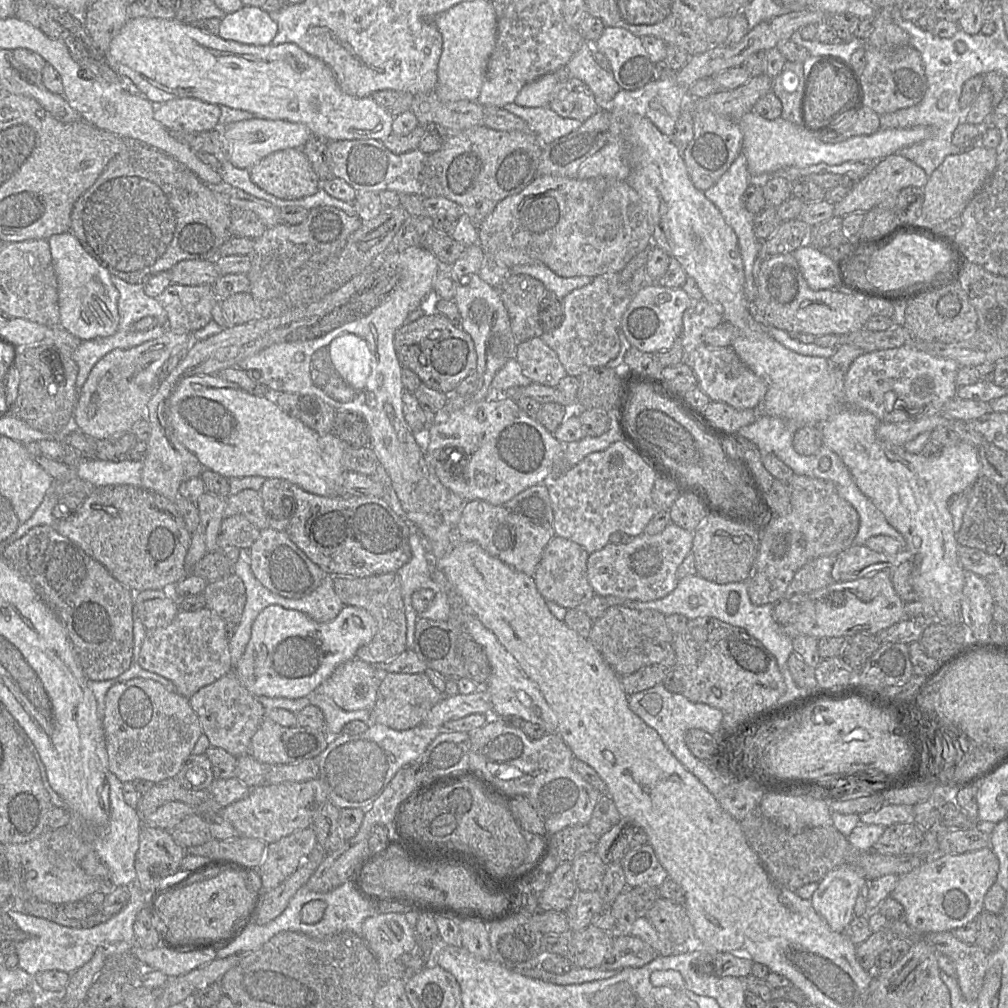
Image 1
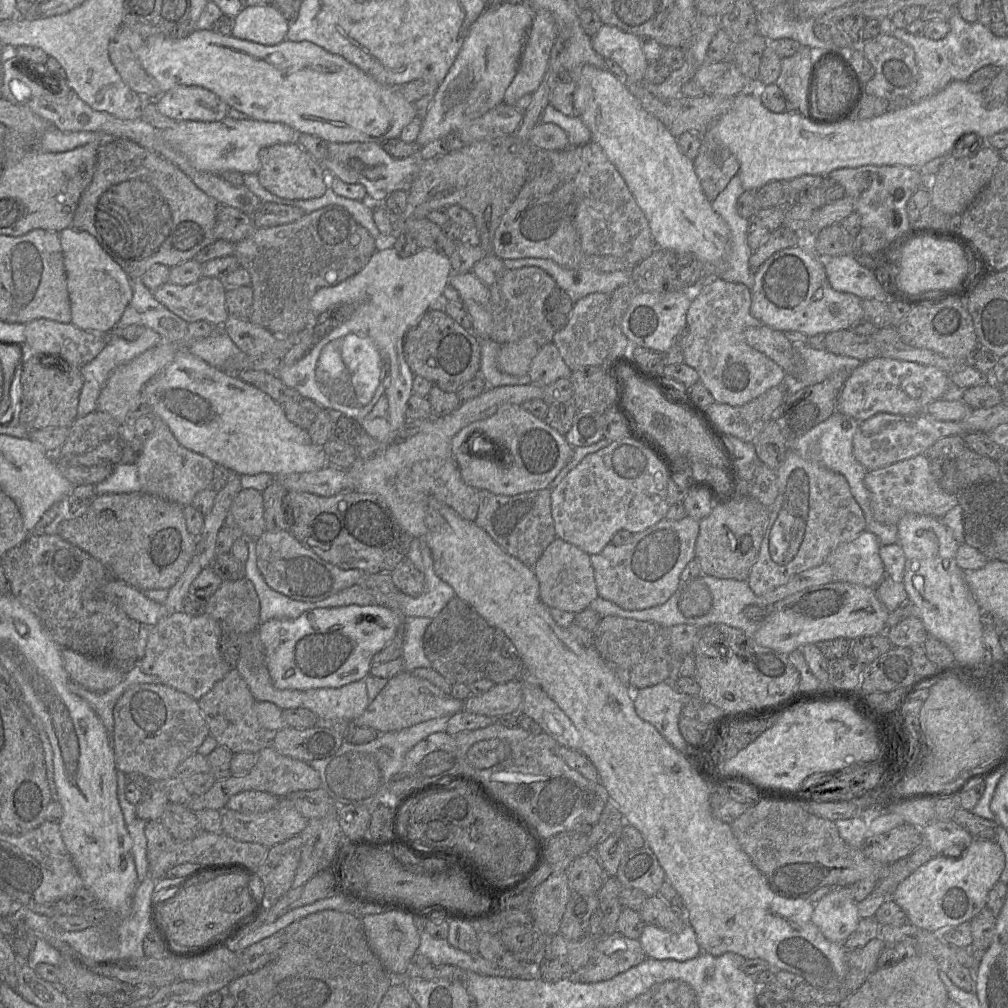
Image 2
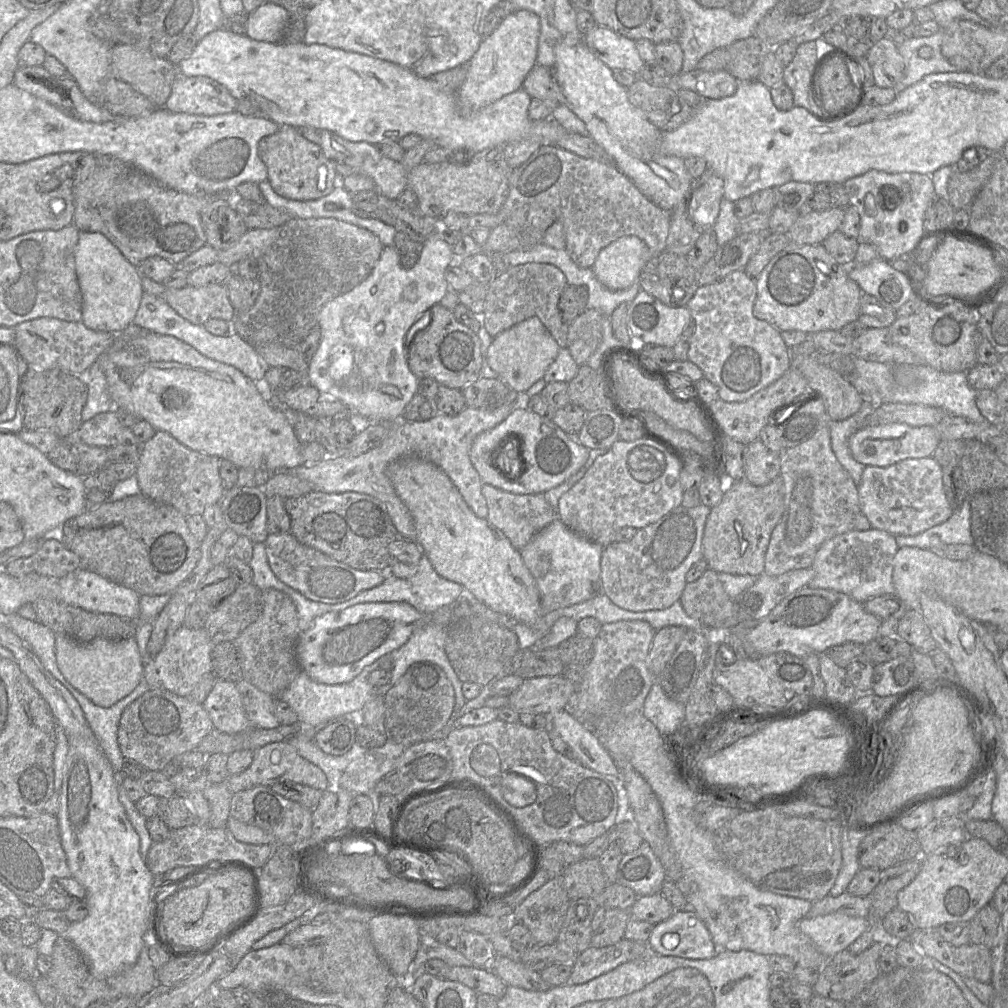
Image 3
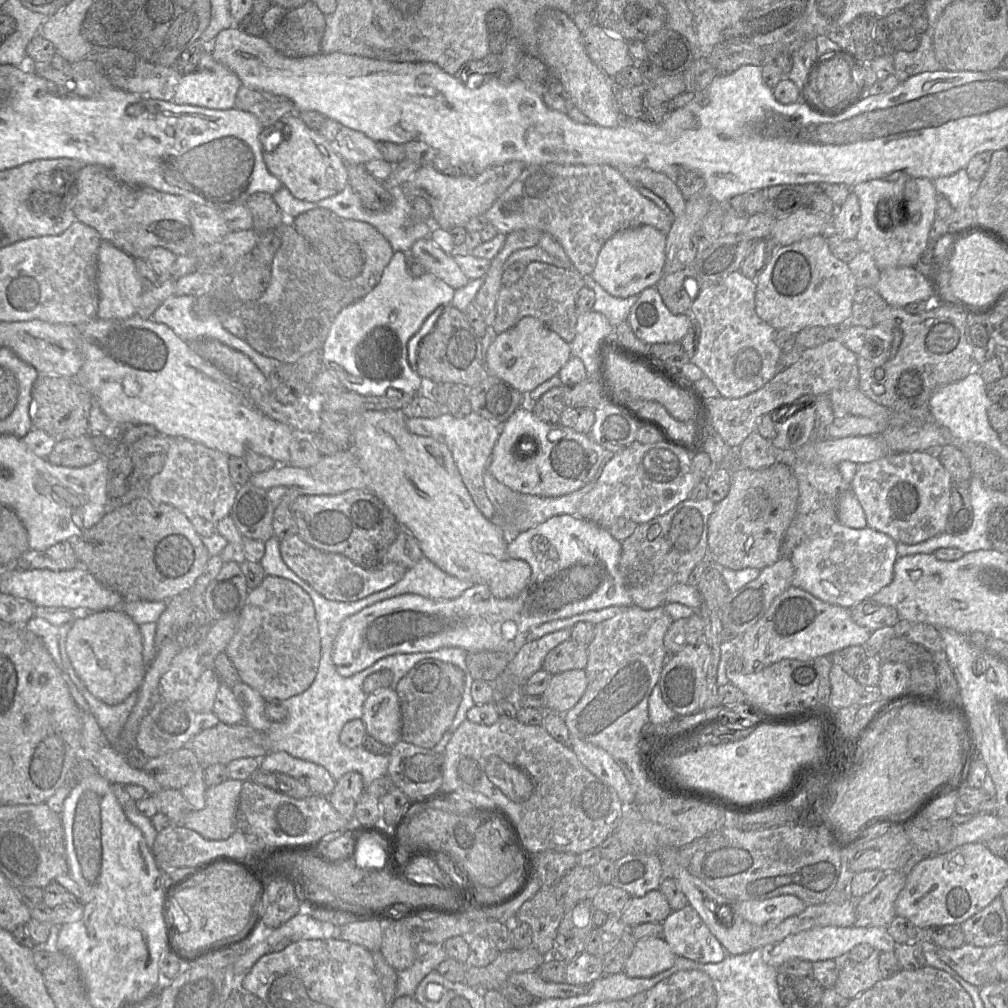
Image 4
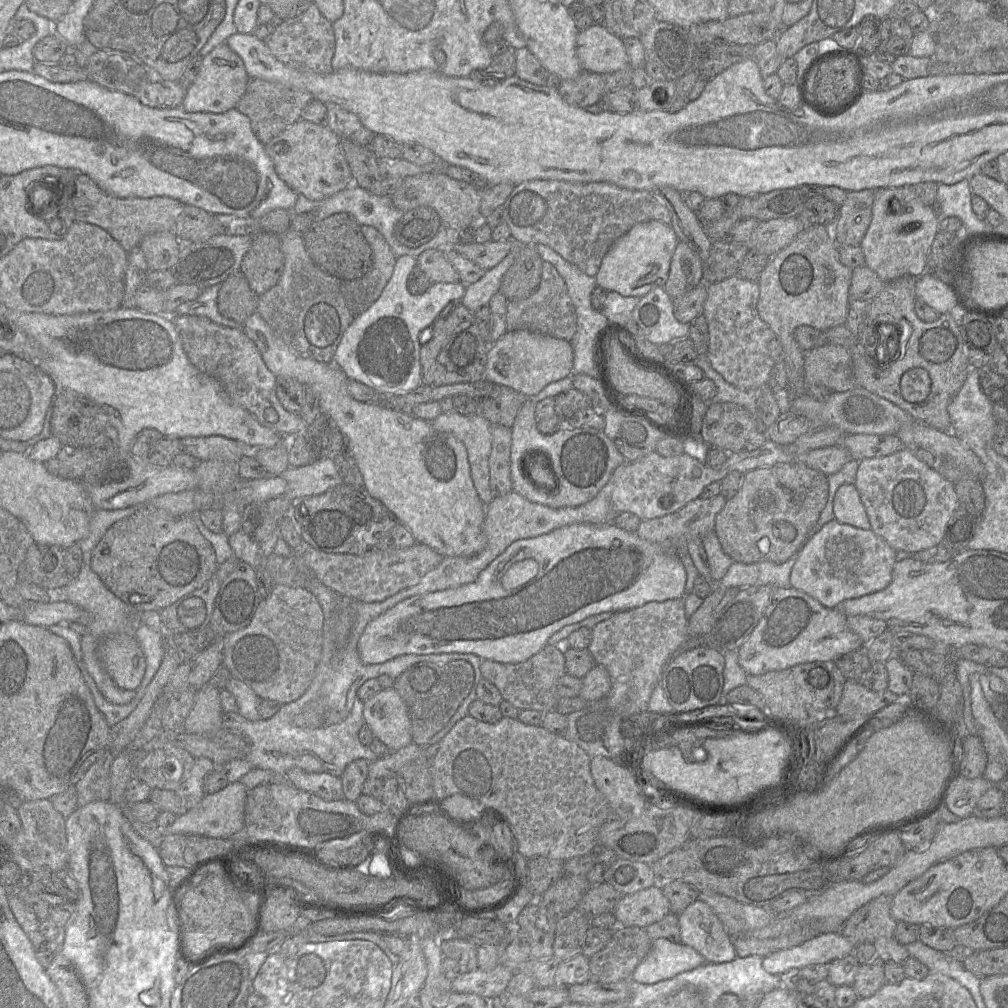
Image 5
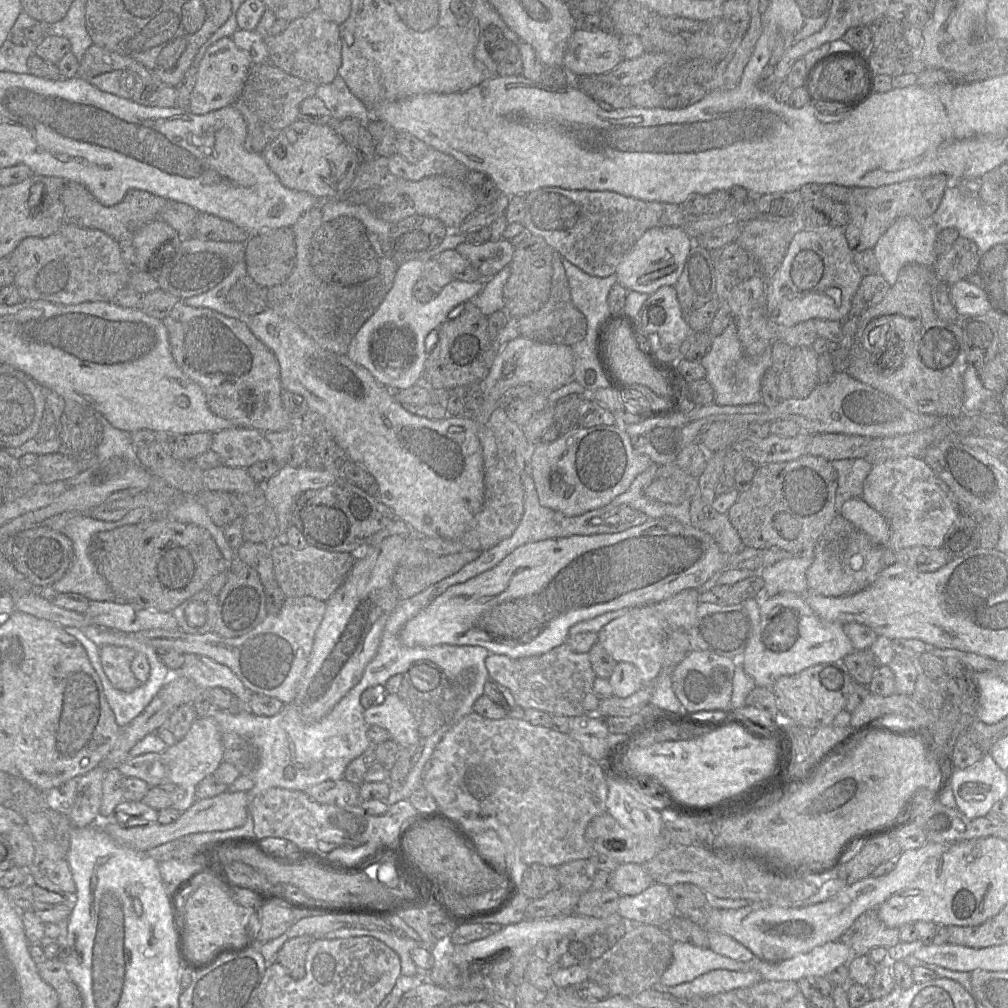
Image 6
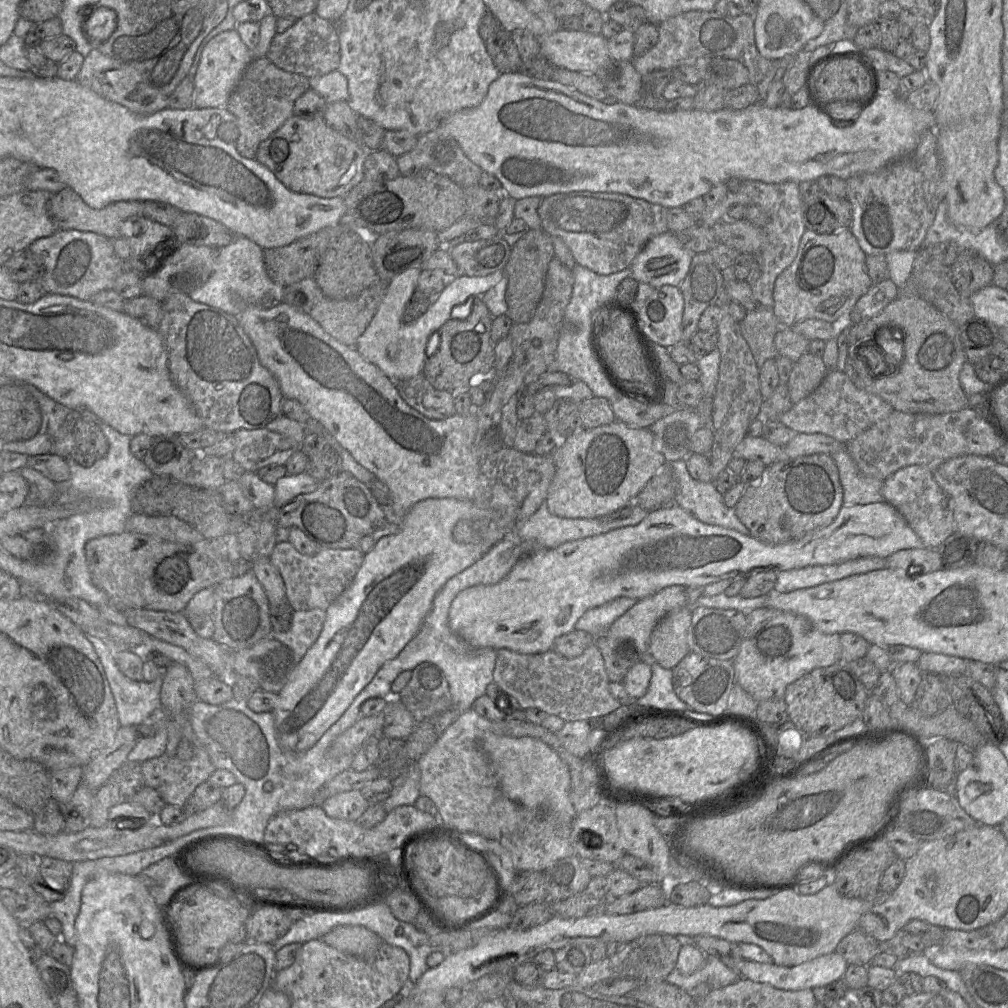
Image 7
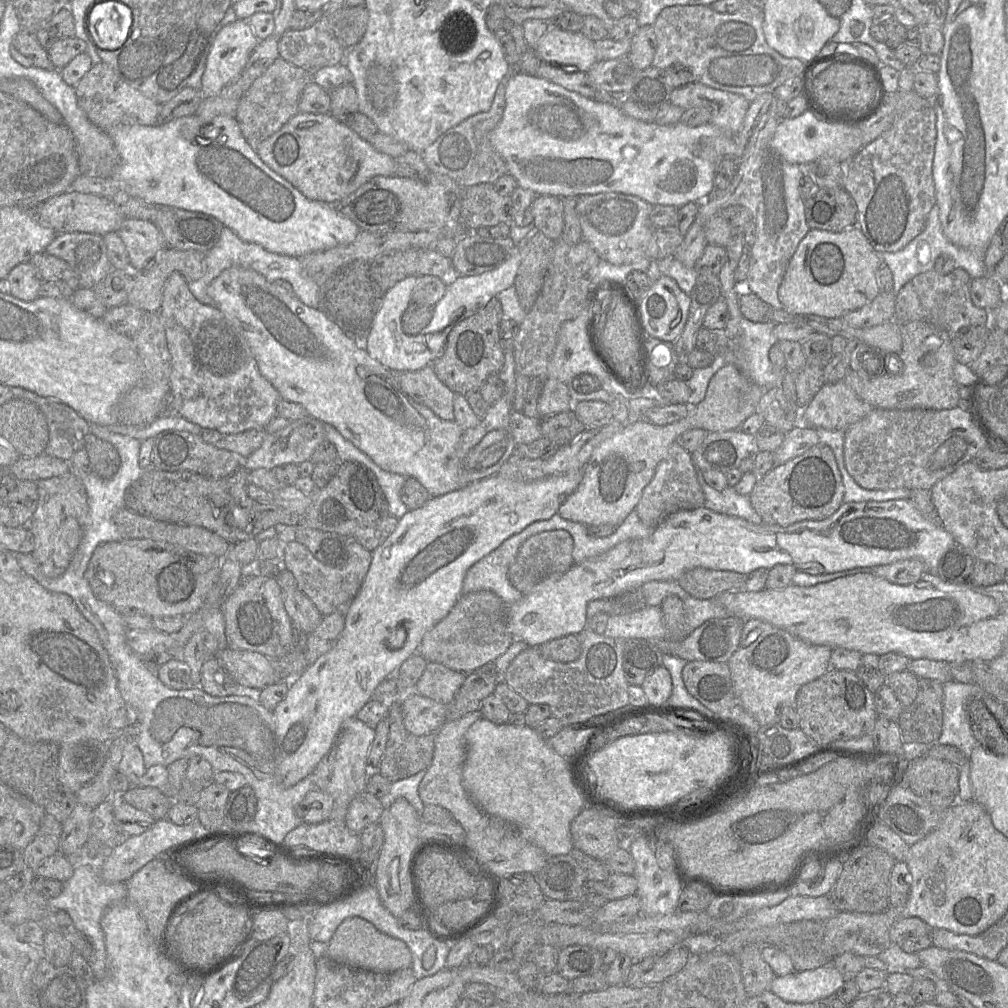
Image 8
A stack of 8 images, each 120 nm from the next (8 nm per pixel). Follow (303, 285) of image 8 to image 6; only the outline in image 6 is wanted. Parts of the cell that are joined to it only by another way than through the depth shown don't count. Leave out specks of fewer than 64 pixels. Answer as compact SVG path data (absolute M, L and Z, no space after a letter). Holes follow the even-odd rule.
M241 259L232 271L214 288L203 294L181 301L190 307L211 309L226 317L246 321L249 318L228 303L227 295L235 283L247 275L245 261Z

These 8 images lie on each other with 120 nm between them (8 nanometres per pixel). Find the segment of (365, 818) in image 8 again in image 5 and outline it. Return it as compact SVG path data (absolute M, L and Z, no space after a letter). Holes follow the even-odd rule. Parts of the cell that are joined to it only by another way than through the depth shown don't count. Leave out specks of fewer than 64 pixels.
M300 768L286 772L289 783L299 790L310 792L327 801L344 799L340 777L329 773L311 773Z

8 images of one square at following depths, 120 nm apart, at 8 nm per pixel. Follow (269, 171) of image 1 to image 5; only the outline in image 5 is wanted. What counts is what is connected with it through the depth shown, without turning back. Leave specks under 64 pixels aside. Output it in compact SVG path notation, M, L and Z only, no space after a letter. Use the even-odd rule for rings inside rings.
M299 119L264 146L278 177L308 200L324 200L353 184L353 176L341 147L341 138L327 126ZM280 141L288 144L288 150L285 152L283 149L278 154L273 147Z

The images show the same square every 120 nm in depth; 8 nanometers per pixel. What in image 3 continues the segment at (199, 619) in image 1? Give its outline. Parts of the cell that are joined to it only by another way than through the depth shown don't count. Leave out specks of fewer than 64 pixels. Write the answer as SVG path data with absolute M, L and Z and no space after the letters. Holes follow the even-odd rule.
M183 625L166 639L162 649L153 658L145 662L143 678L150 689L167 690L178 696L189 697L201 678L212 672L211 653L214 646L204 628L192 629Z

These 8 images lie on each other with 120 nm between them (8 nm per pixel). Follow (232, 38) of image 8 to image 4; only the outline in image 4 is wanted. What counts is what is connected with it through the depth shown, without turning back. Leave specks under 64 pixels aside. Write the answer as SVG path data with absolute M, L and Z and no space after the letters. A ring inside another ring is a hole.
M206 52L195 71L181 76L172 101L177 105L227 110L235 108L236 95L241 87L239 77L228 67L216 62L210 52Z

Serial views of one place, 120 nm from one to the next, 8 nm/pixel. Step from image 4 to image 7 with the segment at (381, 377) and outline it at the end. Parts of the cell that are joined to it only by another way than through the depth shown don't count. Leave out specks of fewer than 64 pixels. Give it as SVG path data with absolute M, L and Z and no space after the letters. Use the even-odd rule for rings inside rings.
M422 268L408 269L389 282L376 314L355 345L355 348L367 361L376 365L395 381L411 379L422 374L427 358L429 355L436 354L441 345L439 329L443 324L450 319L466 316L466 312L469 315L474 299L481 298L504 277L503 270L480 277L457 276L454 282L447 285L436 296L434 303L422 316L414 322L404 323L405 308L417 287L422 270Z

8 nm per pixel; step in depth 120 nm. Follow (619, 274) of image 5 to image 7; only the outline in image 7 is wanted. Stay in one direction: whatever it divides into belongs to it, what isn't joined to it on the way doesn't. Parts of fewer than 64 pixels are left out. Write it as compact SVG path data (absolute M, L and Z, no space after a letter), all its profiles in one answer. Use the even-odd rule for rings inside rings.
M667 231L651 238L629 268L632 271L632 277L638 282L649 284L654 288L663 285L679 287L688 273L694 254L696 253L692 253L681 245L675 233Z

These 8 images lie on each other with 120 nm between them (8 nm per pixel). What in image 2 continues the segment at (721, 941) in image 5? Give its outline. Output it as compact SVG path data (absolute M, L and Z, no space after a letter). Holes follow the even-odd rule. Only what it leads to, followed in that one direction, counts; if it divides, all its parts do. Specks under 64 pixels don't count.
M688 923L679 931L667 931L646 924L639 942L646 956L656 960L687 961L702 952L695 931Z

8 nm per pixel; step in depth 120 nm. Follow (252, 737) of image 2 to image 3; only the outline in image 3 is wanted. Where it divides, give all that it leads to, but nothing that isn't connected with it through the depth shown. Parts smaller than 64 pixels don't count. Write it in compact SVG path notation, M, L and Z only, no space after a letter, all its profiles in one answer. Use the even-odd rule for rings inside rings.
M217 679L202 703L213 728L226 734L237 734L253 727L246 716L236 683Z

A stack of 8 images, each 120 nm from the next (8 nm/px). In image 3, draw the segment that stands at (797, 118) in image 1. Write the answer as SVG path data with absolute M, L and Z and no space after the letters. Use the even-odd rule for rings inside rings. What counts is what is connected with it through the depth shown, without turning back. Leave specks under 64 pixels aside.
M810 41L799 44L793 60L783 69L783 83L793 93L794 106L810 109L808 93L810 74L817 60L816 42Z

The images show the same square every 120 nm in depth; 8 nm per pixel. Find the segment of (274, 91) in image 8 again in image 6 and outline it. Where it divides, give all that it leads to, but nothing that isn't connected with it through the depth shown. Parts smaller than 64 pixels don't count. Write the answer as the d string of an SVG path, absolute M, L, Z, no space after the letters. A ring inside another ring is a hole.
M269 61L252 64L242 92L233 104L247 125L246 150L260 154L284 128L298 120L300 104L305 99L316 96L317 86L286 73Z

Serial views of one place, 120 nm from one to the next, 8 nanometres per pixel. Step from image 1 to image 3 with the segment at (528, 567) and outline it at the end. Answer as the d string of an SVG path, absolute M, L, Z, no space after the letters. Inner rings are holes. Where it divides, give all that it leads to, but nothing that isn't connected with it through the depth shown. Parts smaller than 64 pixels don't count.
M484 483L481 491L488 507L486 520L502 531L517 550L527 545L538 532L558 519L557 512L546 501L544 493L513 494Z

